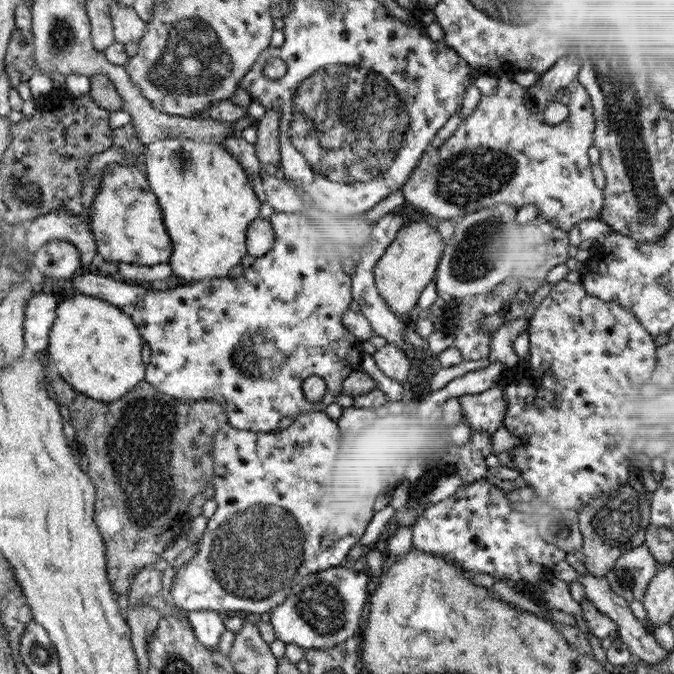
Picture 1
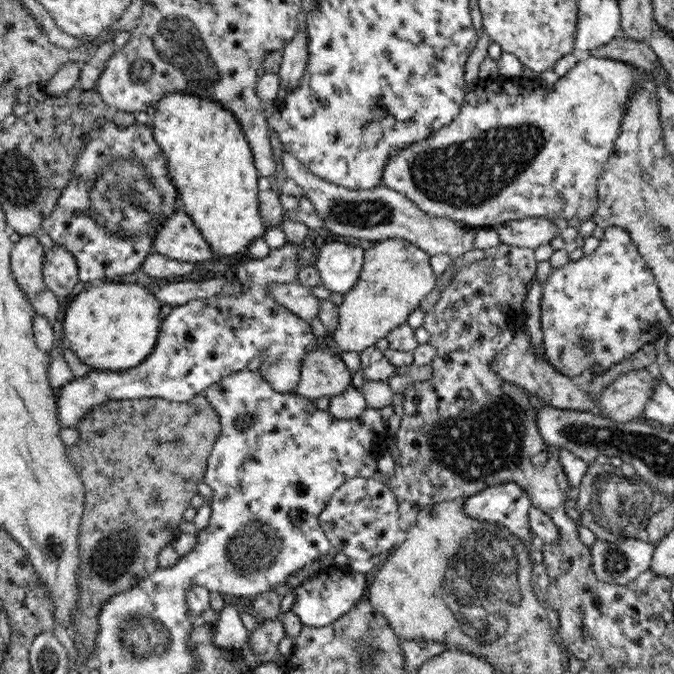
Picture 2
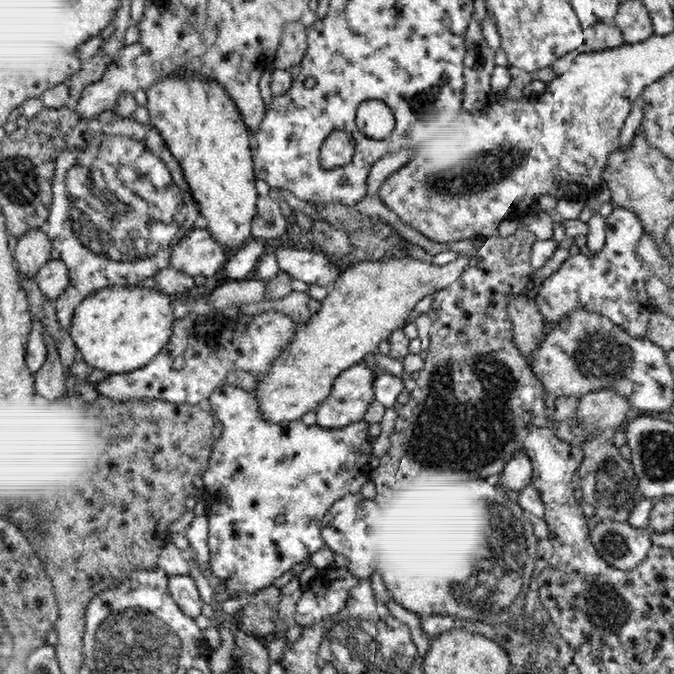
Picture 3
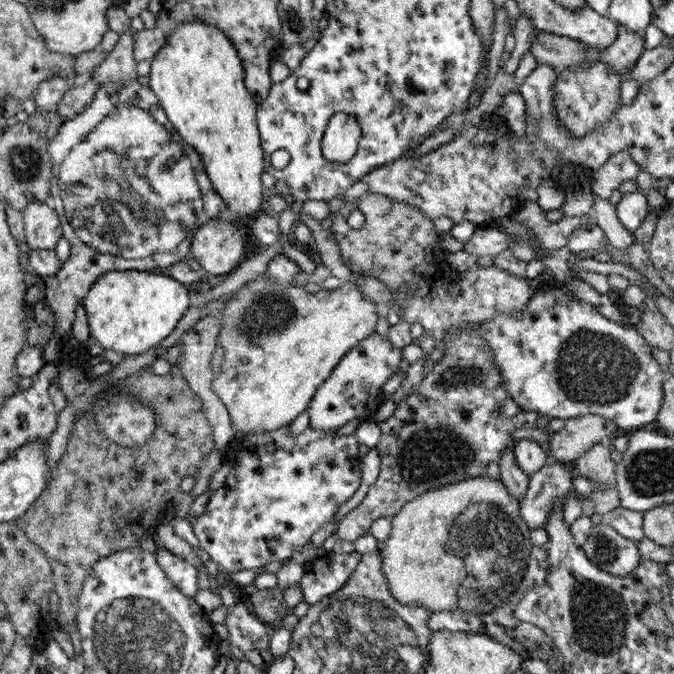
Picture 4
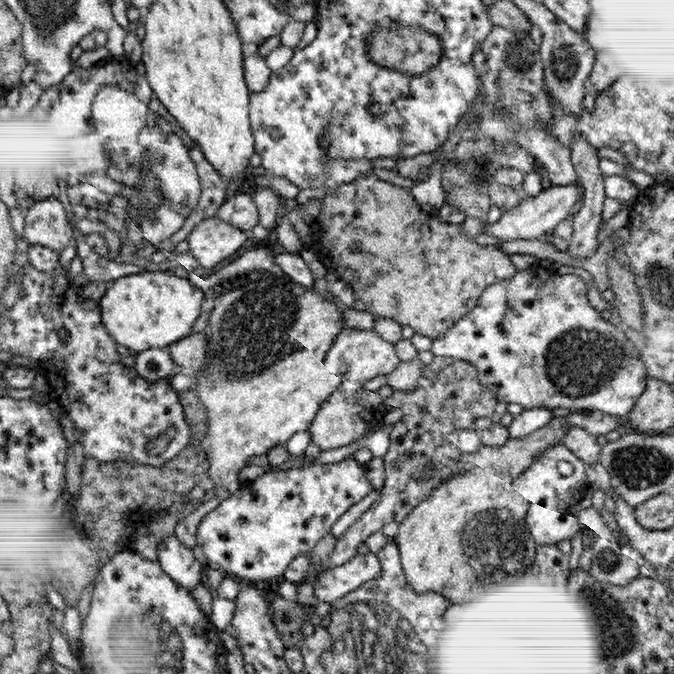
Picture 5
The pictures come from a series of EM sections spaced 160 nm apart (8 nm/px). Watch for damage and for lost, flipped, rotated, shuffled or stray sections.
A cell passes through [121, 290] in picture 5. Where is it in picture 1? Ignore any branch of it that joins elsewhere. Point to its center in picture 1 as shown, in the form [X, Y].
[96, 347]

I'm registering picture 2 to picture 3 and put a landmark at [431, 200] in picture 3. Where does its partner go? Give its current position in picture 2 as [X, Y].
[435, 190]

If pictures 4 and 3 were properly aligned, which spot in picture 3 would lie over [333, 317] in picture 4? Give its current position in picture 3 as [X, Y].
[329, 327]

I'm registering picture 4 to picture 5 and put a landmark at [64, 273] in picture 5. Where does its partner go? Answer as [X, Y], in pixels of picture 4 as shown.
[54, 266]

